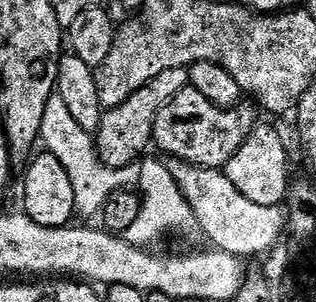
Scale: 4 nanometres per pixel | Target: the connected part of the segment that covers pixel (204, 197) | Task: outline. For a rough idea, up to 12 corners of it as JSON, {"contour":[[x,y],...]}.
{"contour":[[176,160],[170,173],[214,248],[270,252],[285,223],[222,170]]}

